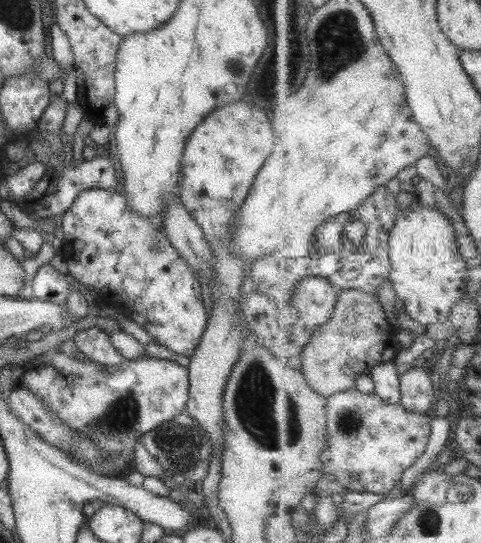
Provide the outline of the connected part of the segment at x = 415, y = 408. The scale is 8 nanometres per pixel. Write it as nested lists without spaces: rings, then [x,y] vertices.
[[[421,368],[409,369],[401,375],[401,404],[410,412],[424,414],[438,399],[434,373]]]

